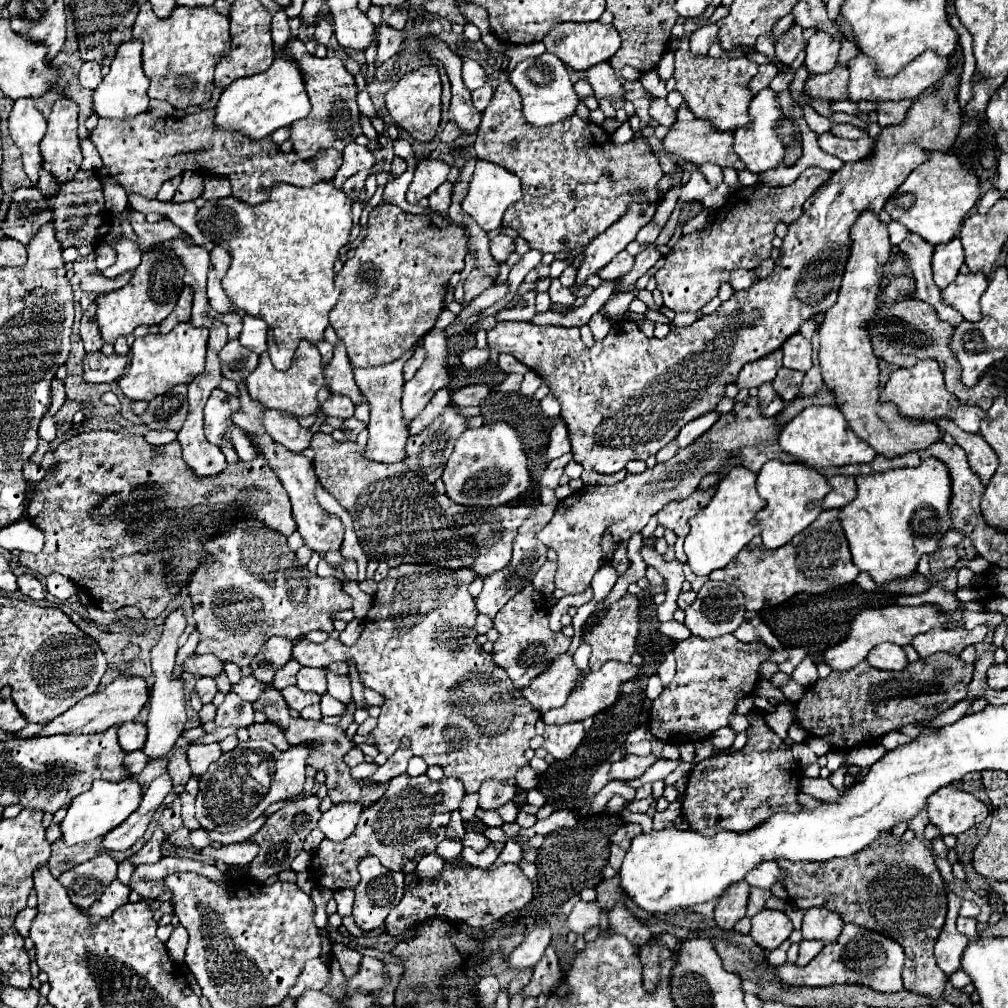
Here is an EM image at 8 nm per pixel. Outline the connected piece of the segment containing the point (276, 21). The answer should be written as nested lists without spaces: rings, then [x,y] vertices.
[[[281,8],[277,14],[273,14],[273,20],[271,20],[271,34],[273,34],[273,44],[275,48],[279,50],[291,36],[289,32],[289,24],[287,24],[287,14],[285,10]]]

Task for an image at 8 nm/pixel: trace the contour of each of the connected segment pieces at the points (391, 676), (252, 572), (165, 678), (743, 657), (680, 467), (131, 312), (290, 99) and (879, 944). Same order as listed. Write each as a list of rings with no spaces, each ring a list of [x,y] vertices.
[[[399,564],[377,584],[365,630],[351,648],[345,648],[333,638],[321,644],[301,640],[295,642],[291,654],[301,666],[327,666],[333,660],[345,662],[347,658],[353,658],[361,682],[385,698],[379,724],[371,732],[377,750],[391,756],[399,746],[399,736],[407,736],[411,740],[413,756],[421,756],[429,766],[439,764],[445,770],[445,776],[459,778],[467,794],[479,792],[481,784],[491,778],[507,782],[519,768],[529,766],[529,760],[523,754],[529,748],[529,740],[535,736],[535,722],[539,720],[539,712],[517,688],[513,688],[507,674],[501,668],[495,668],[491,656],[475,642],[477,634],[473,626],[477,610],[467,592],[467,586],[475,578],[475,572],[469,568],[449,570],[431,564]]]
[[[245,520],[205,544],[207,554],[213,558],[199,566],[187,586],[193,600],[193,618],[201,632],[195,654],[215,654],[217,658],[235,662],[237,666],[249,666],[251,658],[269,636],[277,634],[295,640],[311,630],[333,632],[333,616],[341,610],[351,610],[353,600],[343,590],[343,582],[337,578],[321,578],[317,574],[307,576],[307,568],[299,566],[293,554],[287,556],[285,540],[287,538],[279,532],[255,520]]]
[[[175,610],[173,614],[167,616],[165,620],[165,628],[163,634],[159,638],[159,642],[153,646],[151,650],[151,668],[153,668],[153,688],[151,688],[151,700],[149,700],[149,720],[147,720],[147,740],[143,746],[143,752],[149,758],[161,760],[167,758],[175,746],[175,742],[179,740],[179,736],[183,734],[183,726],[187,722],[185,716],[185,682],[181,678],[173,676],[173,668],[175,668],[175,654],[177,654],[177,640],[183,634],[187,626],[185,616],[181,614],[181,610]]]
[[[733,634],[713,640],[689,636],[677,642],[677,674],[671,684],[653,700],[649,712],[649,730],[665,744],[683,744],[711,738],[715,730],[729,724],[739,698],[749,696],[759,682],[759,664],[771,656],[771,650],[759,642],[739,642]]]
[[[757,398],[737,402],[735,408],[723,414],[709,432],[705,432],[689,448],[679,450],[671,460],[657,464],[653,470],[645,470],[643,474],[627,474],[627,478],[615,486],[585,486],[561,500],[553,520],[537,534],[545,546],[557,552],[556,588],[561,588],[565,594],[583,592],[603,564],[599,542],[605,528],[611,528],[615,544],[621,540],[627,542],[631,534],[639,532],[667,502],[687,498],[699,486],[699,480],[705,474],[719,472],[729,456],[739,456],[743,466],[753,472],[759,472],[767,460],[793,462],[793,458],[779,450],[777,434],[781,428],[775,426],[773,418],[765,418],[761,412],[757,416],[757,406]]]
[[[153,246],[149,252],[145,252],[141,264],[133,270],[131,282],[127,282],[127,286],[113,290],[111,294],[99,294],[95,298],[97,320],[103,340],[115,342],[117,336],[127,336],[141,324],[151,326],[167,318],[183,290],[183,276],[185,276],[183,264],[179,262],[179,256],[173,250]]]
[[[277,56],[269,70],[255,74],[251,78],[239,78],[231,82],[217,106],[215,106],[215,126],[219,130],[241,132],[249,140],[261,140],[281,126],[291,126],[309,114],[309,98],[305,94],[303,78],[297,64],[287,56]]]
[[[845,924],[839,938],[831,944],[827,944],[807,966],[797,966],[791,962],[785,962],[775,968],[775,974],[781,982],[789,986],[835,986],[835,984],[859,984],[869,986],[875,992],[897,992],[903,990],[901,980],[903,970],[903,948],[879,934],[871,932],[863,926]]]

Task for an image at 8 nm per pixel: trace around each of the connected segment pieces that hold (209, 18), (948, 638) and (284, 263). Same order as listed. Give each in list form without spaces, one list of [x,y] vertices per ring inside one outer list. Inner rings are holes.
[[[147,2],[135,20],[133,36],[143,42],[143,70],[151,80],[149,86],[149,98],[165,100],[171,106],[185,110],[189,106],[199,106],[207,100],[211,100],[213,92],[213,70],[215,64],[223,58],[227,58],[231,50],[231,34],[229,34],[229,18],[219,14],[213,6],[177,6],[171,14],[171,18],[159,18],[151,10],[151,4]]]
[[[981,624],[977,632],[967,632],[963,626],[955,628],[935,628],[923,634],[917,634],[911,640],[911,646],[917,650],[919,658],[927,658],[935,652],[949,652],[959,654],[965,646],[983,642],[983,638],[989,632],[989,624]]]
[[[317,182],[311,188],[299,188],[291,184],[279,184],[271,188],[269,200],[261,204],[249,204],[235,196],[205,200],[197,210],[197,226],[201,234],[227,246],[231,252],[231,266],[223,278],[223,290],[231,302],[245,314],[263,318],[269,326],[267,332],[267,352],[277,370],[287,370],[299,340],[317,342],[323,340],[323,332],[329,324],[329,312],[337,304],[341,290],[333,284],[333,264],[339,250],[349,242],[351,232],[351,198],[343,188],[335,188],[333,182]]]

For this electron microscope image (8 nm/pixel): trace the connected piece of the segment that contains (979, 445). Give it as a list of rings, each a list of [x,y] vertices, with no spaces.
[[[937,418],[935,422],[943,432],[947,432],[955,438],[955,442],[967,454],[971,470],[975,474],[979,474],[981,482],[987,484],[991,480],[991,476],[995,474],[995,470],[997,470],[997,454],[993,452],[993,448],[979,434],[959,430],[959,426],[955,422],[951,422],[951,418]]]

